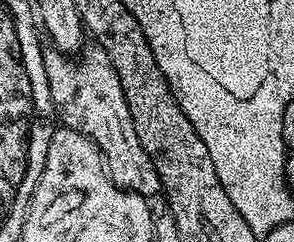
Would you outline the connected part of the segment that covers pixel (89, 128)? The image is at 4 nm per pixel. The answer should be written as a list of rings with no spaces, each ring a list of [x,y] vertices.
[[[97,45],[83,46],[77,57],[71,57],[65,51],[46,49],[42,60],[57,122],[76,133],[87,135],[102,150],[106,171],[115,187],[135,191],[147,201],[159,198],[162,182],[156,173],[156,165],[152,165],[144,145],[140,145],[140,137],[136,137],[136,125],[132,121],[120,77],[116,77],[116,69],[112,61],[108,61],[108,53]]]

